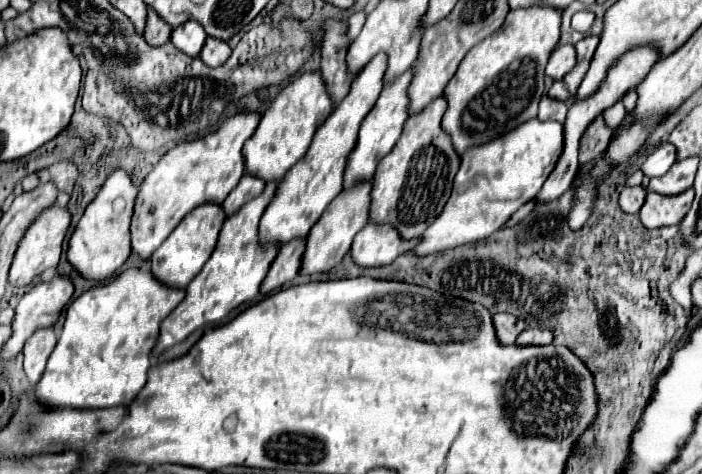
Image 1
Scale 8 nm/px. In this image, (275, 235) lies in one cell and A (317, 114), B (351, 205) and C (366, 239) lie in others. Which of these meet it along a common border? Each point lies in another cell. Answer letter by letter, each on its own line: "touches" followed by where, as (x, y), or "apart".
A: touches (308, 147)
B: touches (322, 214)
C: apart

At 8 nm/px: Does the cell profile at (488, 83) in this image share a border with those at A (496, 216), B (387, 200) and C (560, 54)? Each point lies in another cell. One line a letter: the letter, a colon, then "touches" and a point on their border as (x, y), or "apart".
A: touches (498, 137)
B: touches (443, 129)
C: touches (549, 57)

